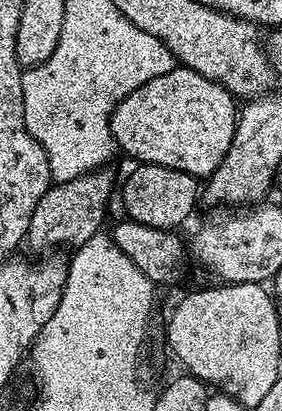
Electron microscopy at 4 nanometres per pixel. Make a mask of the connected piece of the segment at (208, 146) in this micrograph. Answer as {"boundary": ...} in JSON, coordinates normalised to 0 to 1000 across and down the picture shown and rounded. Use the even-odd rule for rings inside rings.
{"boundary":[[[628,158],[603,178],[574,178],[574,187],[518,197],[518,207],[443,236],[397,270],[390,314],[415,360],[482,387],[468,392],[486,399],[543,397],[699,431],[734,431],[773,411],[773,401],[787,401],[787,382],[801,382],[837,321],[840,287],[840,243],[784,202],[734,192],[716,178],[688,178],[688,168]]]}

